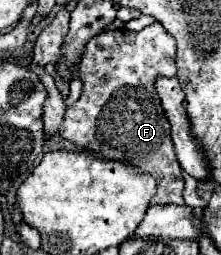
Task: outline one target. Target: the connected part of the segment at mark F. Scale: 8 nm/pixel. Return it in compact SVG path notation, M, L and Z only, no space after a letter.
M160 22L140 32L106 30L98 34L88 42L80 62L80 98L68 106L60 124L60 136L78 148L92 150L106 160L128 160L152 174L158 184L152 204L184 204L182 170L170 140L170 124L154 88L158 76L176 76L174 60L176 40Z

